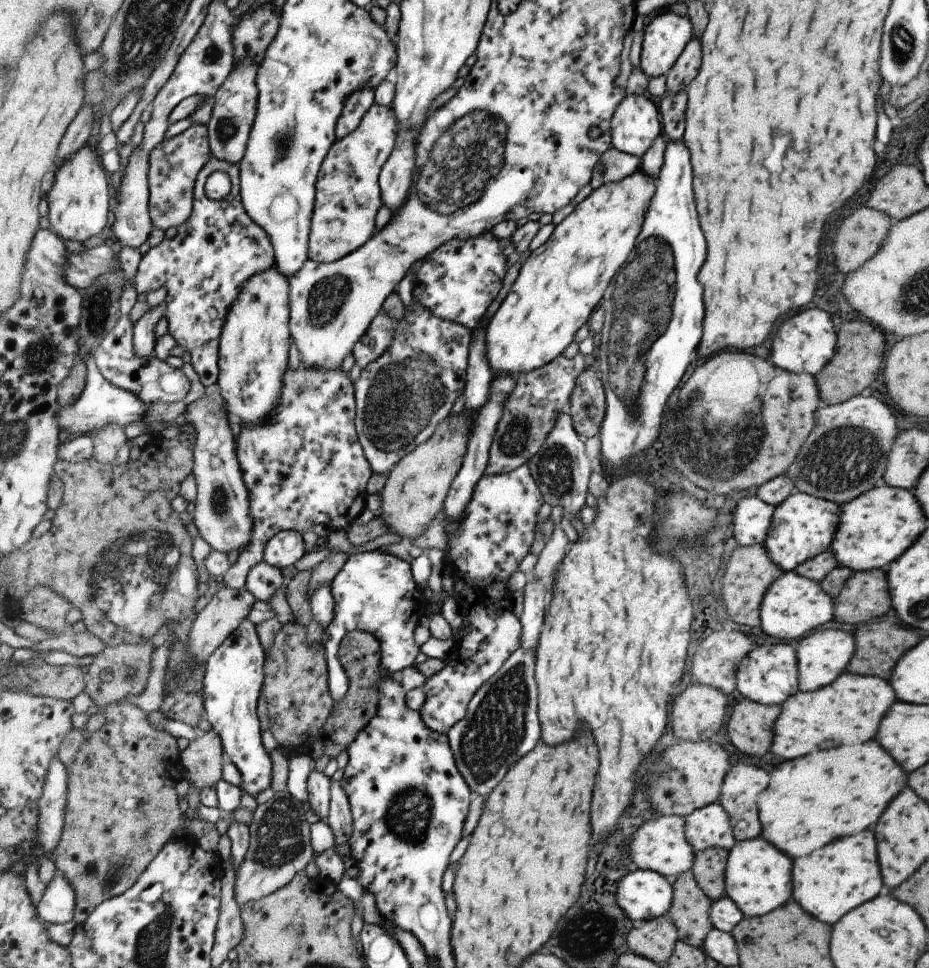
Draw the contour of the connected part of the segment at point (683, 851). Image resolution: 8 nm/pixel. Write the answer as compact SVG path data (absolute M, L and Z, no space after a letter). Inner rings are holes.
M655 815L633 833L631 859L639 869L649 869L674 881L681 874L691 871L697 852L686 835L686 817Z

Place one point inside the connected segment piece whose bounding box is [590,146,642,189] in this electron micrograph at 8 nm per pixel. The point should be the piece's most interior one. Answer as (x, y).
(616, 165)

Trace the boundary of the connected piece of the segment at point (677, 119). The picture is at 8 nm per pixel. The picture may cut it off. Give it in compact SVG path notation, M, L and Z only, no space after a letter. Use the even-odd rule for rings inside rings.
M687 90L678 93L667 91L660 99L660 109L667 140L683 140L685 112L687 112Z

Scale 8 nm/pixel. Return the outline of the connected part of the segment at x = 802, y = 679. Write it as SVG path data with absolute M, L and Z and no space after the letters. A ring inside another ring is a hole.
M829 628L800 638L795 648L798 690L817 690L831 684L849 662L854 651L854 638L847 631Z

